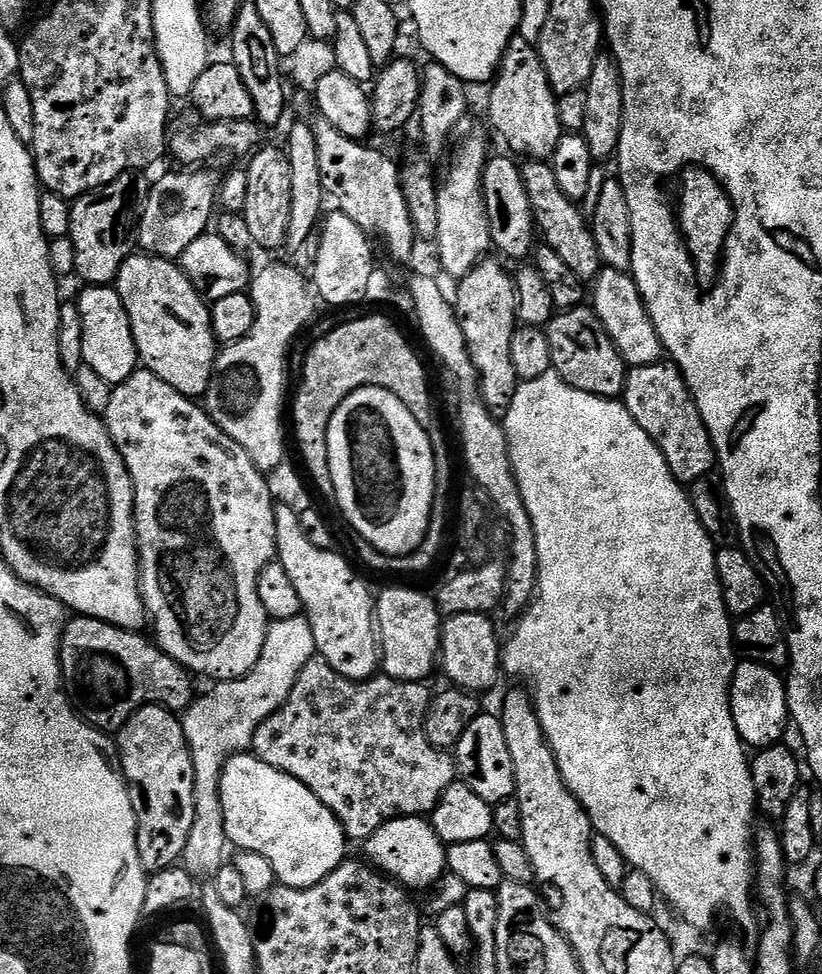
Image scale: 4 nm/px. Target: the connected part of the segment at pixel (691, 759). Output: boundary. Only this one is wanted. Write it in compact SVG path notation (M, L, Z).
M555 370L542 374L542 378L525 380L517 387L514 394L514 402L506 410L503 417L504 433L508 435L508 453L512 463L512 472L518 482L518 490L522 494L522 502L526 502L526 510L530 514L530 522L534 526L534 542L538 544L538 582L536 583L536 598L532 604L525 608L522 615L515 621L516 629L512 632L509 640L505 639L502 644L502 668L505 673L512 676L521 676L524 680L532 680L531 687L534 689L534 699L536 701L536 712L542 722L542 730L548 745L552 747L554 758L558 762L558 768L566 782L568 789L579 799L580 804L588 811L588 816L592 819L593 829L599 835L610 838L618 846L625 860L633 869L636 868L644 876L652 879L652 884L676 907L676 912L688 924L693 924L696 928L708 928L712 924L712 919L719 914L723 908L729 908L732 916L740 924L748 924L752 920L752 900L754 904L754 823L752 819L758 816L758 801L756 799L756 787L752 777L752 765L749 753L746 751L744 739L738 734L734 726L734 714L732 713L732 679L736 673L738 663L738 648L734 643L734 620L728 614L728 607L724 601L724 591L718 578L716 569L716 553L718 545L712 539L712 535L702 526L698 514L692 505L692 497L686 491L685 485L674 478L666 458L658 450L658 446L634 422L634 418L629 414L619 399L607 400L594 394L586 394L586 390L578 390L570 386L562 379Z

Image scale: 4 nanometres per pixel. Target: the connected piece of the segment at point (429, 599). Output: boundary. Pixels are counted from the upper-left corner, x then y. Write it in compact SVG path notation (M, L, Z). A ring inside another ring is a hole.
M388 588L374 600L383 675L395 680L427 681L440 658L442 613L433 597L416 588Z

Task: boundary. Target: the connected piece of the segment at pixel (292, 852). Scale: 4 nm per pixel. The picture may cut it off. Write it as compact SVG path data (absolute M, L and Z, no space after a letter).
M255 754L230 757L220 775L224 829L229 845L262 854L286 888L309 888L343 864L350 841L340 820L298 778L278 771Z

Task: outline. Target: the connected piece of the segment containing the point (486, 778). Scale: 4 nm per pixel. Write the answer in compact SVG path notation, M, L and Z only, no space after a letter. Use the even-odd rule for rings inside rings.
M482 712L476 716L456 744L454 755L457 775L461 783L474 790L488 804L495 806L515 795L514 760L506 743L504 727L495 713L492 715Z

